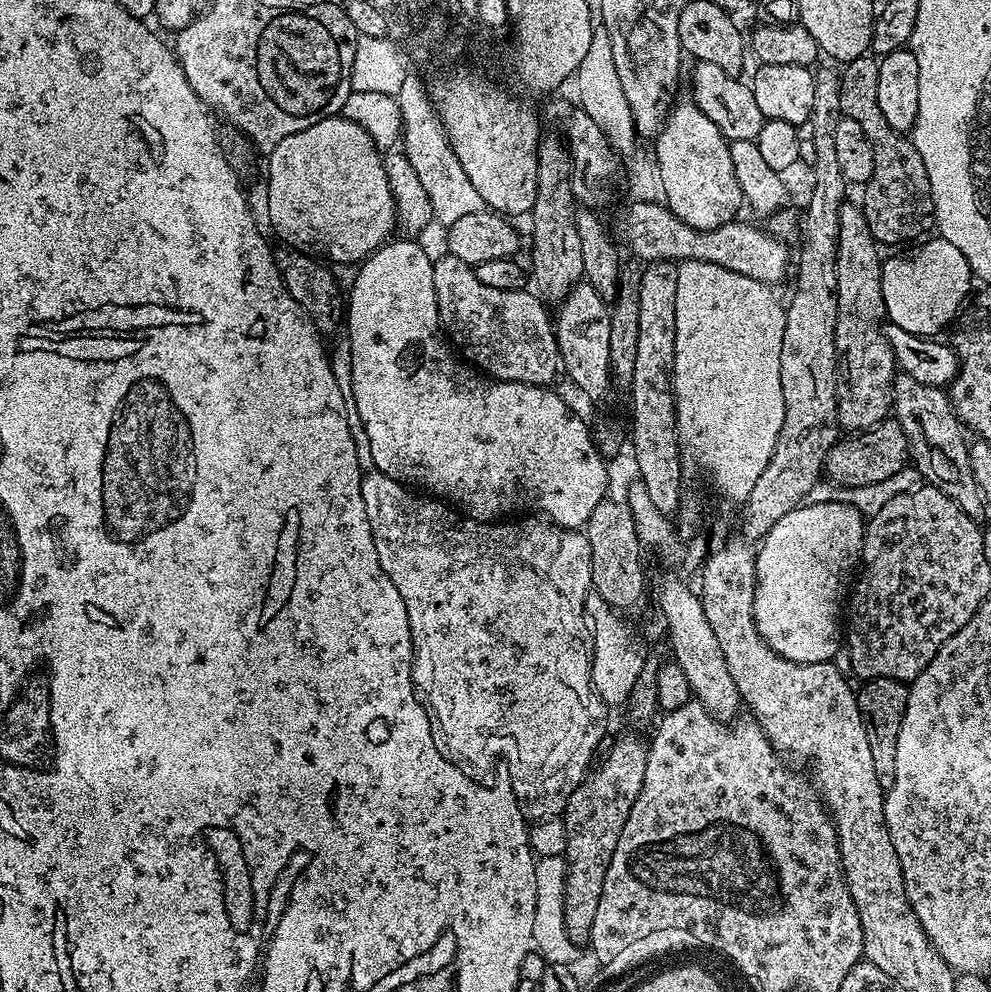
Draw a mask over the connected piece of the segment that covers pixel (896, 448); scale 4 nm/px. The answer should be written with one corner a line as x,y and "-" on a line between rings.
885,418
874,428
849,435
849,440
841,439
828,452
824,460
823,475
833,480
833,485
846,488
870,486
873,482
883,482
898,474
910,460
908,440
904,437
902,426
894,418

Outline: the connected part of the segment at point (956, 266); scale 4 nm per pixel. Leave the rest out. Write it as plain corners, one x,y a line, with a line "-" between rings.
942,238
935,239
925,239
916,246
921,248
914,249
909,256
892,256
889,260
887,257
880,266
887,319
910,334
929,338
940,334
948,323
949,327
957,319
974,285
970,262
966,262
962,250

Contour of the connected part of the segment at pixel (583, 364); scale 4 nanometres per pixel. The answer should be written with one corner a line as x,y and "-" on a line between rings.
581,282
565,294
554,312
556,341
560,351
562,372
576,383
580,392
592,400
600,400
613,387
610,375
610,308
609,305
587,282

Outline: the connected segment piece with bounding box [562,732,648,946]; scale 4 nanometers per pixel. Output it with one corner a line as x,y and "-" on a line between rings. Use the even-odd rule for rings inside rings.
632,732
615,737
604,761
585,775
564,807
562,819
568,841
563,858
568,863
568,873
564,879
566,890
562,894
562,911
566,934
570,934
570,942
577,946
587,945
592,935
598,898
602,898
602,882
606,882
606,870
610,870
614,846
618,846
618,838
622,838
622,826
626,826
626,818
630,818
630,810
642,790
647,757
645,737
643,740

